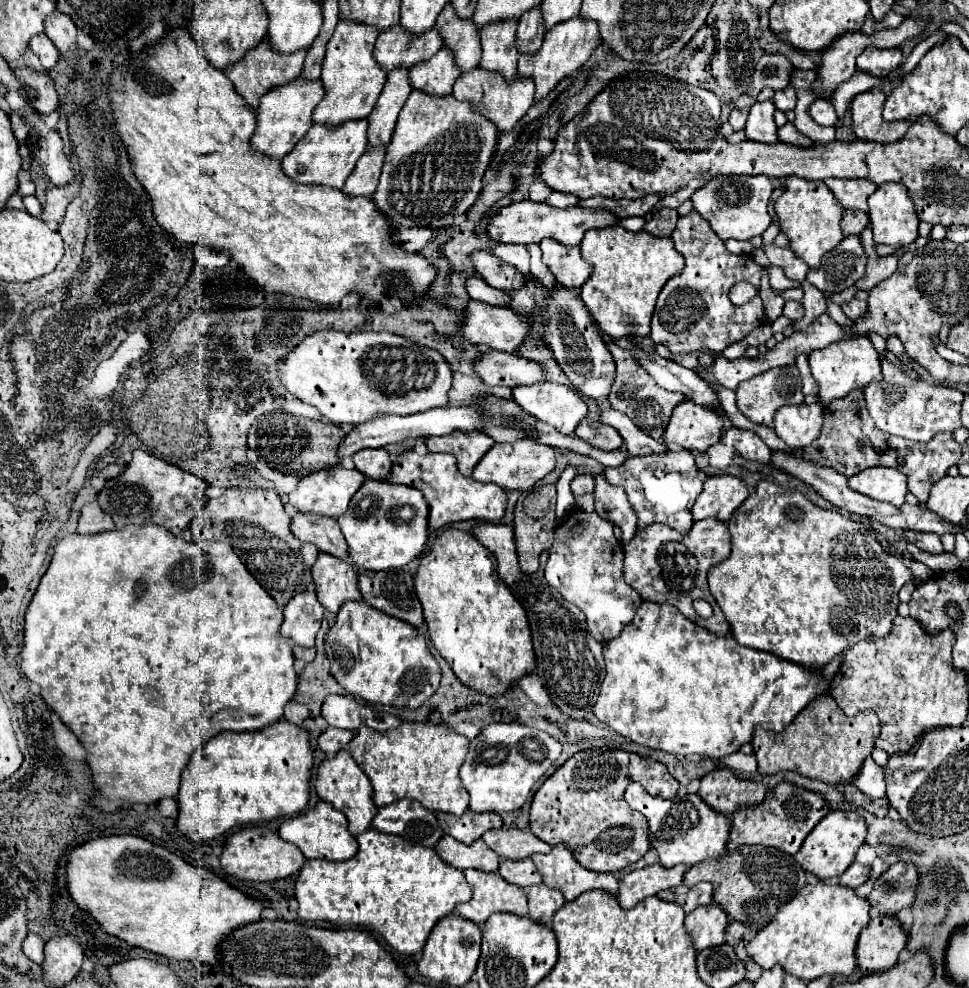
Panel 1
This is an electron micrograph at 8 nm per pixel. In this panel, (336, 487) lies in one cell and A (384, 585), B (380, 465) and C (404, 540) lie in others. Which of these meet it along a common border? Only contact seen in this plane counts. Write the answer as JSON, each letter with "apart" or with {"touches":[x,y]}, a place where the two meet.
{"A":"apart","B":{"touches":[360,473]},"C":{"touches":[350,499]}}

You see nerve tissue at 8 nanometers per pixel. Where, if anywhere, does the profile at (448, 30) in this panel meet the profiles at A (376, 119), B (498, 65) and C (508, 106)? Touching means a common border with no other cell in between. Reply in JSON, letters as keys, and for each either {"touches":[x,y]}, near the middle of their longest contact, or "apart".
{"A":"apart","B":{"touches":[480,48]},"C":{"touches":[469,71]}}

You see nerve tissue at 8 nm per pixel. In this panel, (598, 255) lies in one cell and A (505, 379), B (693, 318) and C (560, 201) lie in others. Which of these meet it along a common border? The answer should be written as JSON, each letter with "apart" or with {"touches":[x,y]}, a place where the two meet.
{"A":"apart","B":{"touches":[667,281]},"C":"apart"}

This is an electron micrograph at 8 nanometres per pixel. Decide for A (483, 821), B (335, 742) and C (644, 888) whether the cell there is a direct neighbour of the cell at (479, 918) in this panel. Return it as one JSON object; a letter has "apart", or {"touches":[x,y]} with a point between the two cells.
{"A":"apart","B":"apart","C":"apart"}

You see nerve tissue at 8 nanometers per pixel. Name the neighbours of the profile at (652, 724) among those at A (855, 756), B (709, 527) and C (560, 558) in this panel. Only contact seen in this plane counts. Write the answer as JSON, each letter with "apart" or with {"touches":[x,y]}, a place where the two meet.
{"A":{"touches":[789,724]},"B":{"touches":[687,617]},"C":{"touches":[626,625]}}

